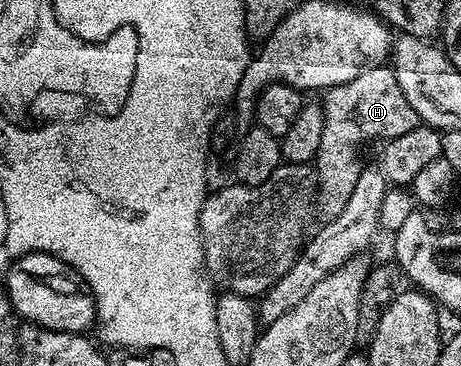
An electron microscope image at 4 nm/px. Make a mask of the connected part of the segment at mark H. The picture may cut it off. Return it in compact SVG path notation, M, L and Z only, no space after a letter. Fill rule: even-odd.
M387 64L369 65L355 79L328 89L323 96L321 105L325 116L325 132L321 132L321 148L313 163L313 169L317 175L317 186L320 191L351 191L357 184L361 171L361 166L358 165L359 149L366 142L371 142L374 138L383 138L382 140L397 138L420 125L417 112L413 112L409 100L405 100L405 92L401 92L401 84L397 84L394 69Z

